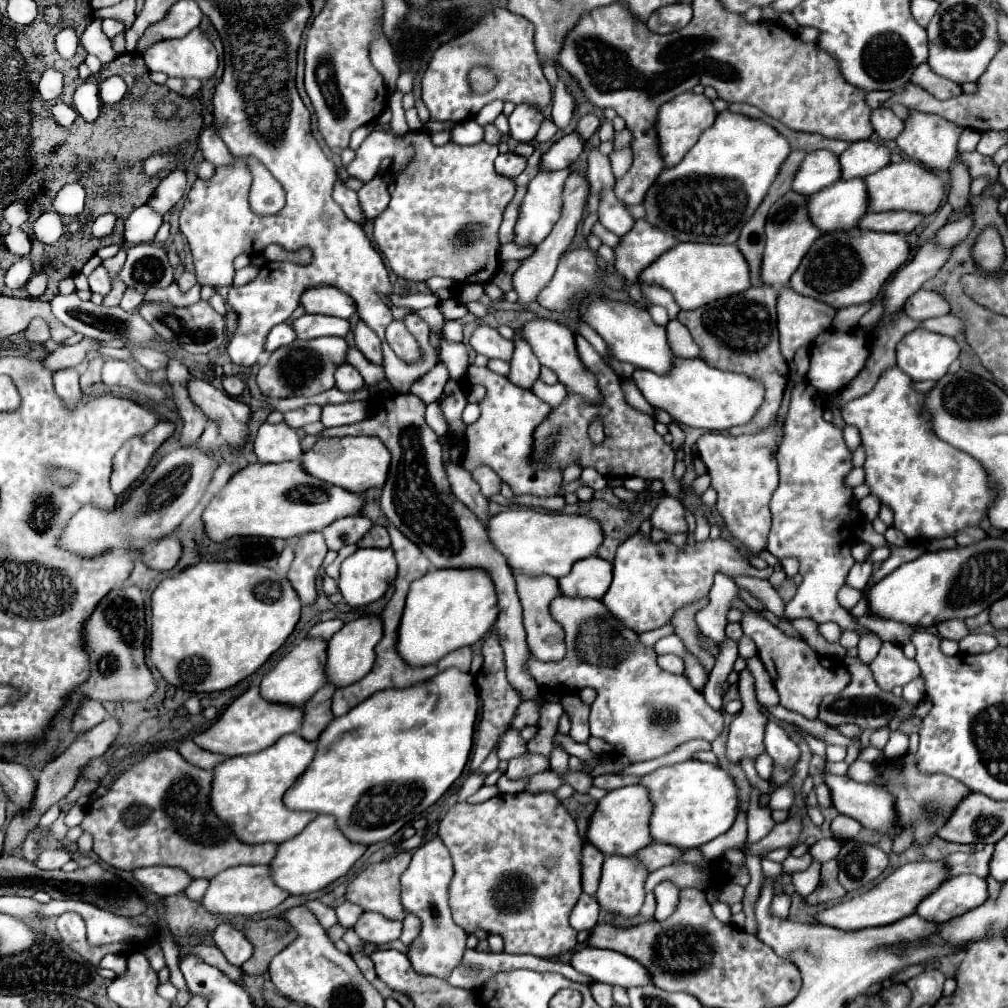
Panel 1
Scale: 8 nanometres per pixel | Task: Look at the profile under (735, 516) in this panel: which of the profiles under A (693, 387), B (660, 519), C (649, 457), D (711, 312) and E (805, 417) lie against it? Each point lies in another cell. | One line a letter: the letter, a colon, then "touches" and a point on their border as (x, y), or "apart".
A: touches (716, 431)
B: apart
C: apart
D: touches (750, 434)
E: touches (771, 497)

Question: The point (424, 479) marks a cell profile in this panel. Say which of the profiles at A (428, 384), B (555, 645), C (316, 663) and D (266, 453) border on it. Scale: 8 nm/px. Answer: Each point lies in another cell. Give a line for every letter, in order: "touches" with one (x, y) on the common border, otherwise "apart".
A: touches (421, 401)
B: touches (522, 612)
C: apart
D: touches (300, 443)

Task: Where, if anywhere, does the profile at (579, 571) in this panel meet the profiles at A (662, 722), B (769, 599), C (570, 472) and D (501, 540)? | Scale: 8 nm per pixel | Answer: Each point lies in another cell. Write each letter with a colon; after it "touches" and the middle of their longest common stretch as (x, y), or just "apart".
A: touches (581, 597)
B: apart
C: apart
D: touches (575, 563)

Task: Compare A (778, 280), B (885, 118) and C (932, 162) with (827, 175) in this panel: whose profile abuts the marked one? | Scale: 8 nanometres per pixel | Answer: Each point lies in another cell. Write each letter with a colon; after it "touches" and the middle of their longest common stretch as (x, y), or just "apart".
A: touches (800, 192)
B: apart
C: apart

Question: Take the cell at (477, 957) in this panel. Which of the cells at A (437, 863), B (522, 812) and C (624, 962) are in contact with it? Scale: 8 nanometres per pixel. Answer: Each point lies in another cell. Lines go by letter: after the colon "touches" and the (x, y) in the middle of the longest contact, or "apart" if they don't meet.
A: touches (457, 965)
B: touches (529, 954)
C: touches (580, 972)

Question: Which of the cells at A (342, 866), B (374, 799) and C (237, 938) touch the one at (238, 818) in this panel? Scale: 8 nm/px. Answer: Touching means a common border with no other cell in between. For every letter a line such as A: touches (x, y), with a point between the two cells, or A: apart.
A: touches (300, 832)
B: touches (295, 781)
C: apart

